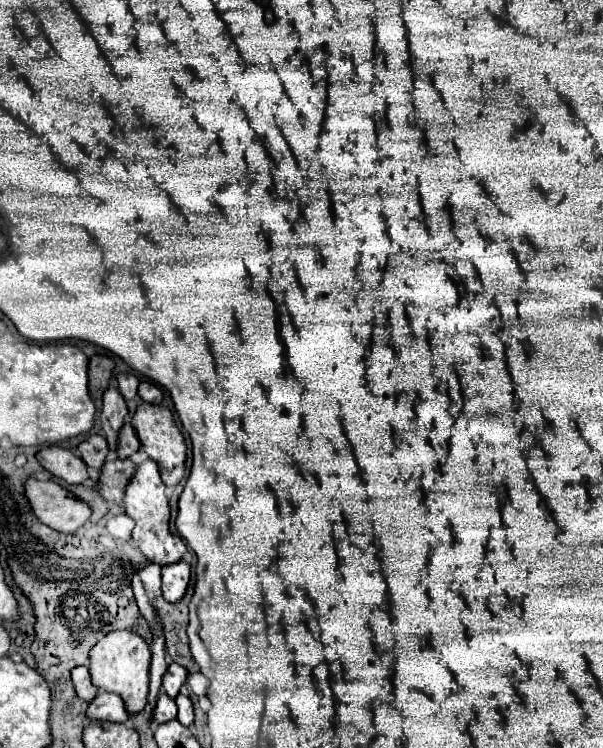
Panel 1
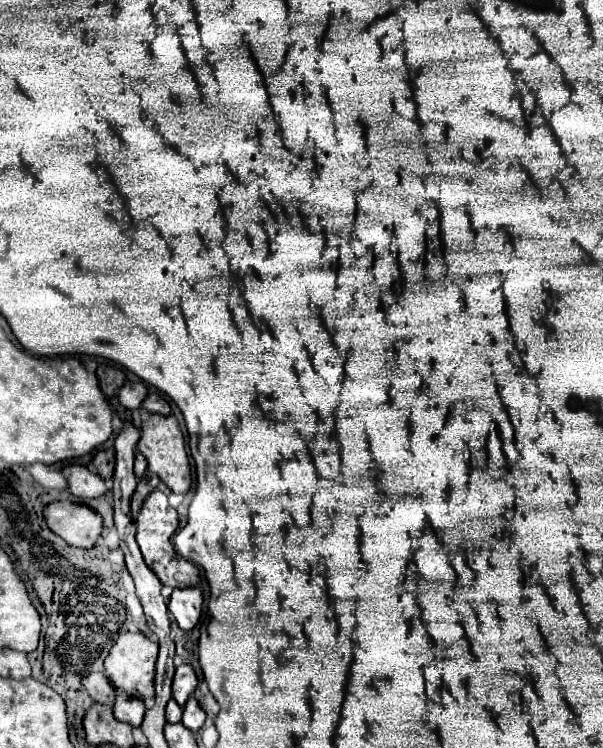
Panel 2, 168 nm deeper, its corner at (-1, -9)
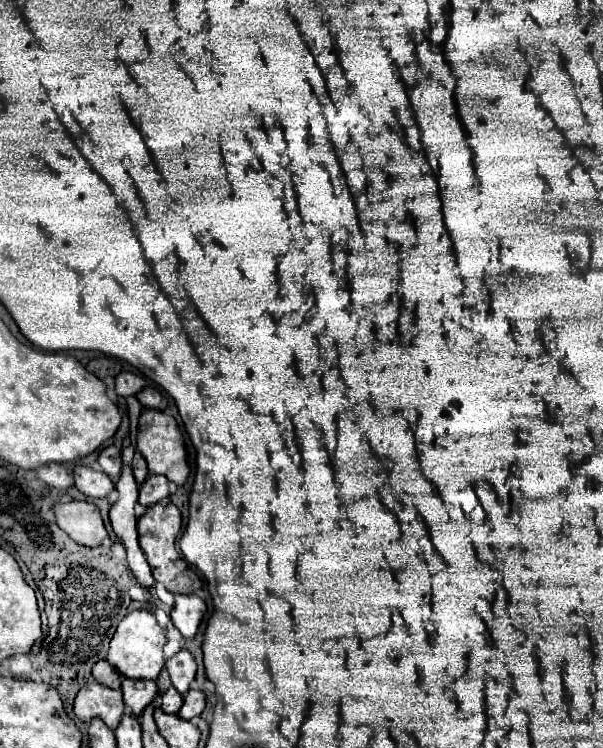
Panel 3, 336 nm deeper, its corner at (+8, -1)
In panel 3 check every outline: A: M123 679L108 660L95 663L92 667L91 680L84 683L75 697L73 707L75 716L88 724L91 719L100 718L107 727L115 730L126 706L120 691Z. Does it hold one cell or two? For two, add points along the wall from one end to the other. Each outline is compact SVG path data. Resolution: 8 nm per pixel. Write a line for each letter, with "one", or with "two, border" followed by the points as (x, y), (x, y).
A: two, border (92, 678), (106, 686), (119, 690)

